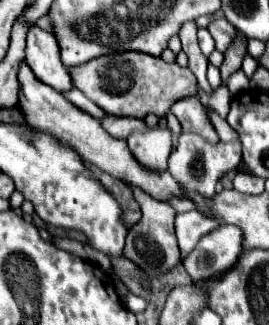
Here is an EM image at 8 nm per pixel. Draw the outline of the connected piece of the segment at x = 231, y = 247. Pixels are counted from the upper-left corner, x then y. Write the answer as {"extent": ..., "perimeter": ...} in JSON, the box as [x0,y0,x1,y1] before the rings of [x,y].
{"extent":[184,224,242,280],"perimeter":[[[224,224],[202,236],[202,240],[184,260],[192,280],[206,280],[230,270],[242,252],[242,240],[242,230],[232,224]]]}

